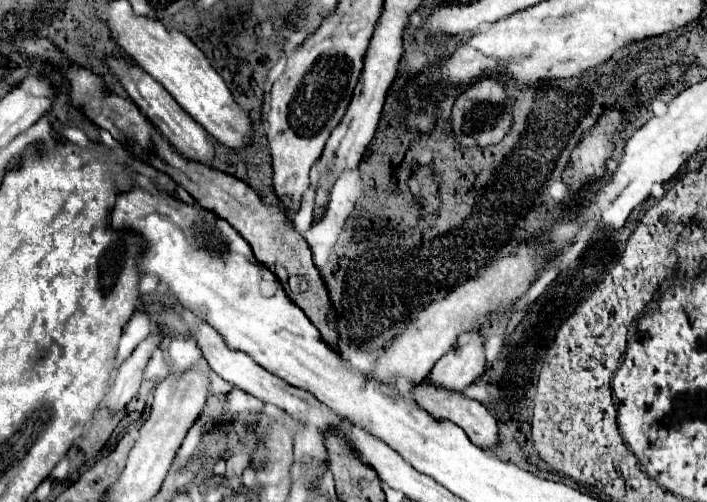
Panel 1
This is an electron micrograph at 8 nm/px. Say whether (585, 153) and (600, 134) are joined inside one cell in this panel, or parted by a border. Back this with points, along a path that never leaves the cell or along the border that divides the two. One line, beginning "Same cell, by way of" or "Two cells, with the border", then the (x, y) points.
Same cell, by way of (593, 144)

